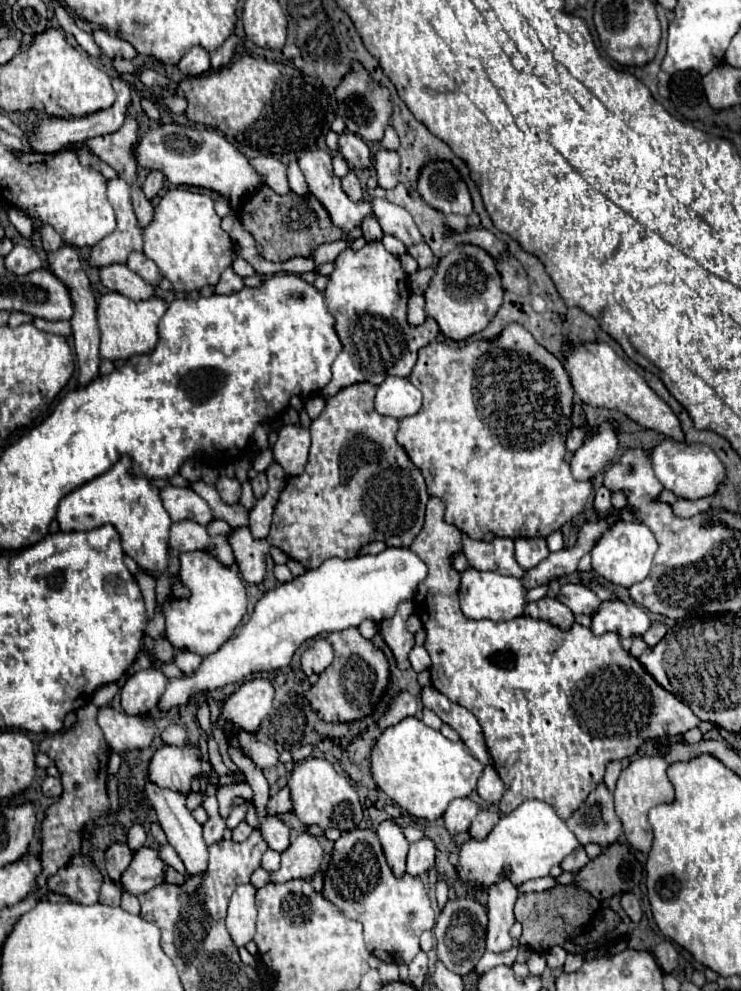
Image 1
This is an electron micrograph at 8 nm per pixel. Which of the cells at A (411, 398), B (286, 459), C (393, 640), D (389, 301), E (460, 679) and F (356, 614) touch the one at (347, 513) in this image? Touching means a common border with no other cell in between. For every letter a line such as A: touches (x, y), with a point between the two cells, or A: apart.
A: touches (378, 411)
B: touches (308, 455)
C: apart
D: touches (350, 385)
E: touches (423, 521)
F: touches (332, 557)

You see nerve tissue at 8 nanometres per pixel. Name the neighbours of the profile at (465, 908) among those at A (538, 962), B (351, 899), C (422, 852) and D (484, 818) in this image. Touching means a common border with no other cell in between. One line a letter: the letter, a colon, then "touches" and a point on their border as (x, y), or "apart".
A: apart
B: touches (434, 924)
C: apart
D: apart

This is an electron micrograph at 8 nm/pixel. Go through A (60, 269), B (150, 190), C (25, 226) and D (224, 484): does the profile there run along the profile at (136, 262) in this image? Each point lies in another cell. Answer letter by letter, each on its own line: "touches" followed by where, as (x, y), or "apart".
A: apart
B: apart
C: apart
D: apart

